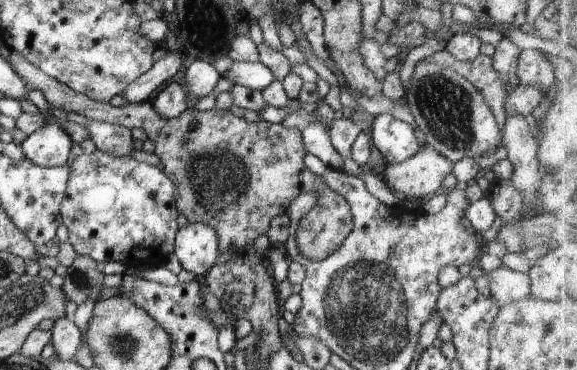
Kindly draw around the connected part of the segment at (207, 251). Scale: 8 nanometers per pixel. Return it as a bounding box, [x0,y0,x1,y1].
[173,224,217,280]

